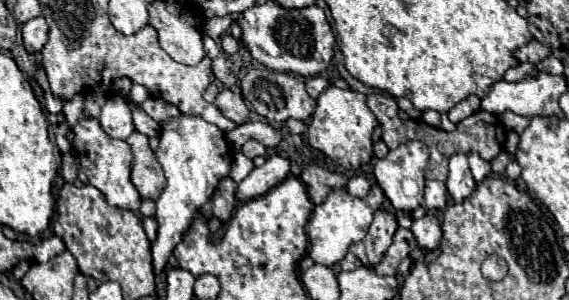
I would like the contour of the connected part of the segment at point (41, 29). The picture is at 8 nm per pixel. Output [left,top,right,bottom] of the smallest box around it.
[22,17,48,53]

